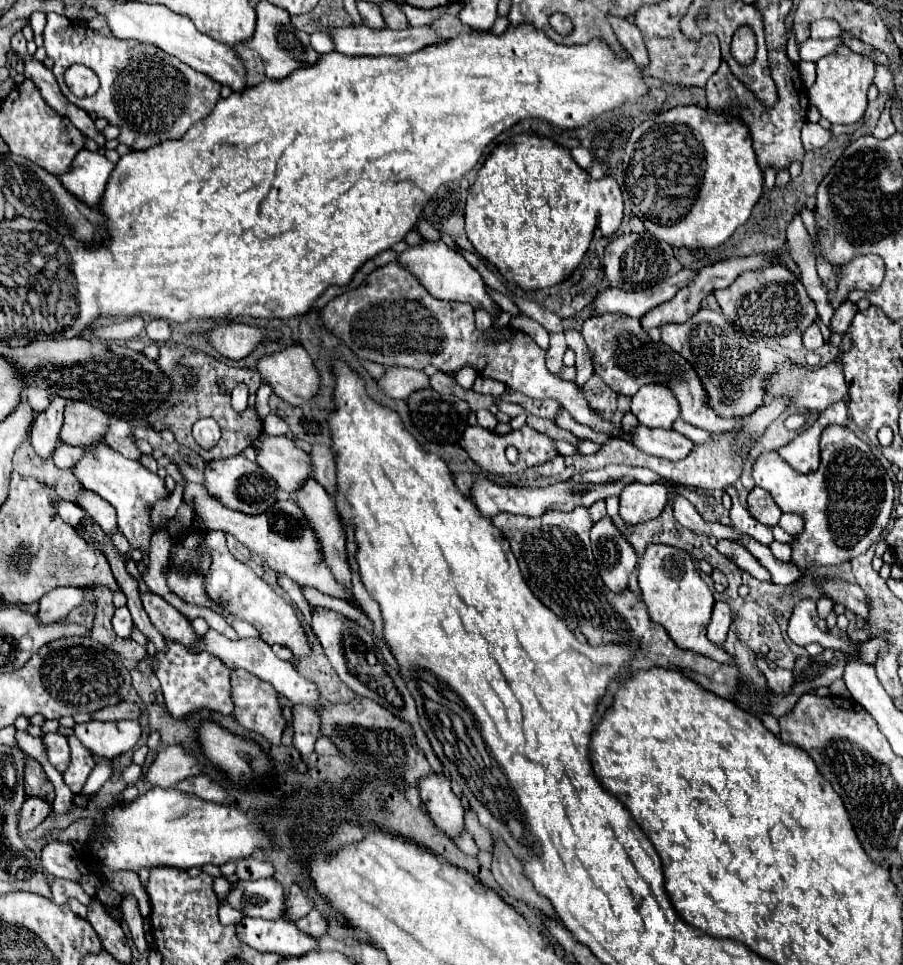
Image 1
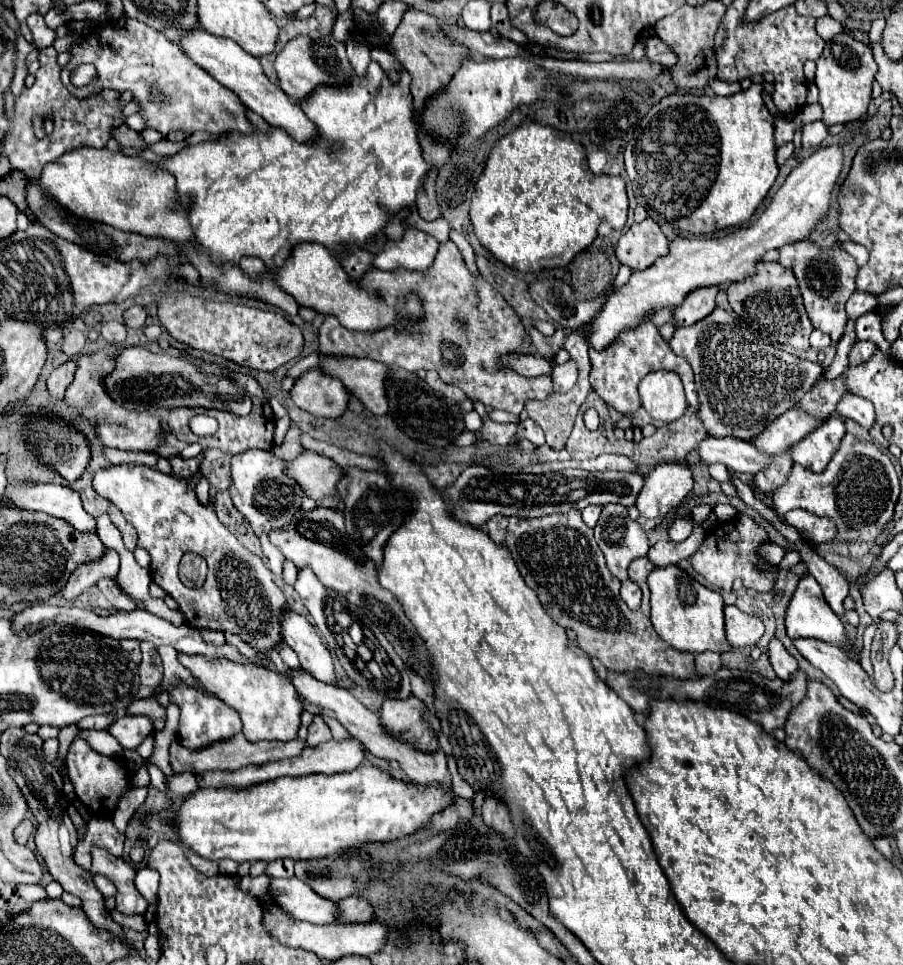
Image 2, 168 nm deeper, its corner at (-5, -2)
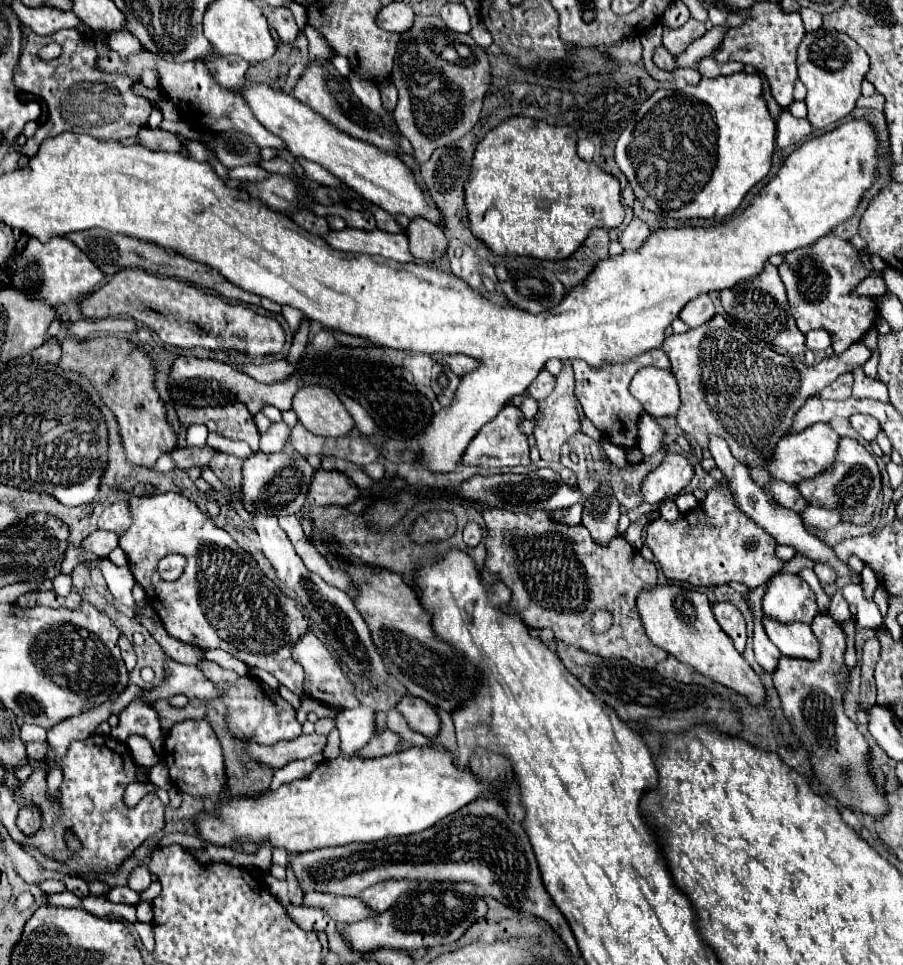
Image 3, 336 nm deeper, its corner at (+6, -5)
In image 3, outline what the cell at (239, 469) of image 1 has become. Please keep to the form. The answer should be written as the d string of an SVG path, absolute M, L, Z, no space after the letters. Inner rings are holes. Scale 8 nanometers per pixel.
M257 451L243 461L245 505L249 507L249 511L263 511L269 515L297 513L305 503L313 475L315 467L311 467L303 455L289 455L285 451L277 453Z

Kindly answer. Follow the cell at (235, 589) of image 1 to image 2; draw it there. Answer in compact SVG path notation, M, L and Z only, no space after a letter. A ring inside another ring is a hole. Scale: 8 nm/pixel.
M282 610L280 632L284 642L298 654L300 666L318 680L334 684L334 664L314 626L294 610Z

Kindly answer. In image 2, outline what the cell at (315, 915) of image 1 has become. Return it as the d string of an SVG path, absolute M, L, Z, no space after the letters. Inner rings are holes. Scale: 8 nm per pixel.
M348 896L346 900L338 902L338 908L340 908L340 912L338 912L338 920L334 920L336 924L368 922L374 914L374 908L362 896Z

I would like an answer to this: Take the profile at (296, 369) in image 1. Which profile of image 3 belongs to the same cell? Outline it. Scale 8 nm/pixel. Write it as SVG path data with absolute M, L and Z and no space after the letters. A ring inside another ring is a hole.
M311 385L299 389L293 397L293 411L313 435L345 437L355 427L349 411L329 387Z

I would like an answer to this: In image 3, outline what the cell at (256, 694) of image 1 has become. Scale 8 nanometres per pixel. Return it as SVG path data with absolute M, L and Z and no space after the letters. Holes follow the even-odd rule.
M205 661L199 669L215 685L225 685L229 689L229 693L225 693L221 699L229 707L229 715L225 717L227 725L239 739L253 741L253 743L259 743L259 745L275 745L277 741L295 739L295 737L301 735L301 725L295 719L295 709L287 701L283 701L277 691L269 689L259 679L239 677L235 671L223 669L213 661Z

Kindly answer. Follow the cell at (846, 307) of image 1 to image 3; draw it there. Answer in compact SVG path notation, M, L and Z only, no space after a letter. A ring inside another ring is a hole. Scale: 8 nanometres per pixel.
M875 271L871 273L865 281L861 281L861 285L857 287L857 295L867 295L867 297L881 297L885 293L885 279L883 273Z

